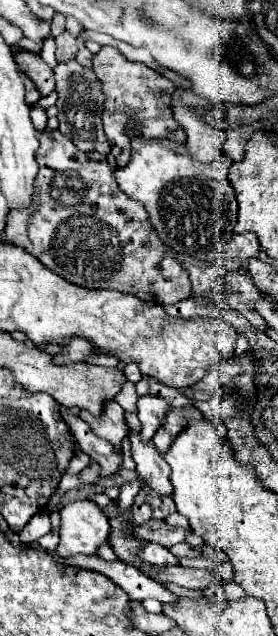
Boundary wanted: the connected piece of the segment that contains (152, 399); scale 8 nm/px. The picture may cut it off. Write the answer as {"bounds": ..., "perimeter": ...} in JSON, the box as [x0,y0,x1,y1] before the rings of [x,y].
{"bounds":[138,394,170,442],"perimeter":[[[144,394],[144,396],[140,396],[140,400],[138,400],[138,418],[142,422],[140,436],[146,442],[152,440],[154,432],[158,430],[158,426],[164,420],[164,414],[168,412],[168,408],[170,408],[170,404],[162,396],[156,396],[156,394]]]}

